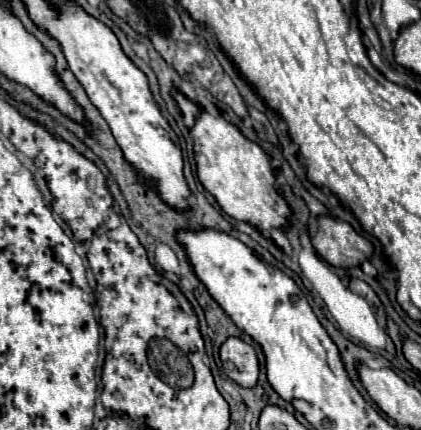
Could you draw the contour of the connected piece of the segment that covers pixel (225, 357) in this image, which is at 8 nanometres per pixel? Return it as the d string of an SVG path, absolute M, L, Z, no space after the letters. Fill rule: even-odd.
M227 338L219 350L223 372L243 388L253 388L259 376L255 350L241 338Z

